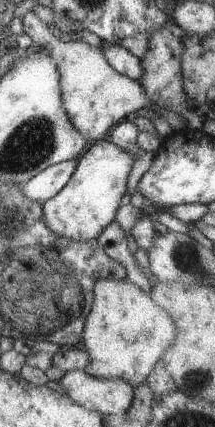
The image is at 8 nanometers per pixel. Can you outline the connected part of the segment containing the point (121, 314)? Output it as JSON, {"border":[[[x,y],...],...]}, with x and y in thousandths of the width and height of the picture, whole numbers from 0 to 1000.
{"border":[[[465,651],[433,672],[437,707],[391,749],[377,813],[419,829],[405,862],[428,878],[479,885],[558,885],[586,890],[623,913],[679,895],[679,885],[740,845],[767,843],[767,822],[809,799],[819,768],[795,738],[712,707],[698,686],[628,670],[605,653]]]}

